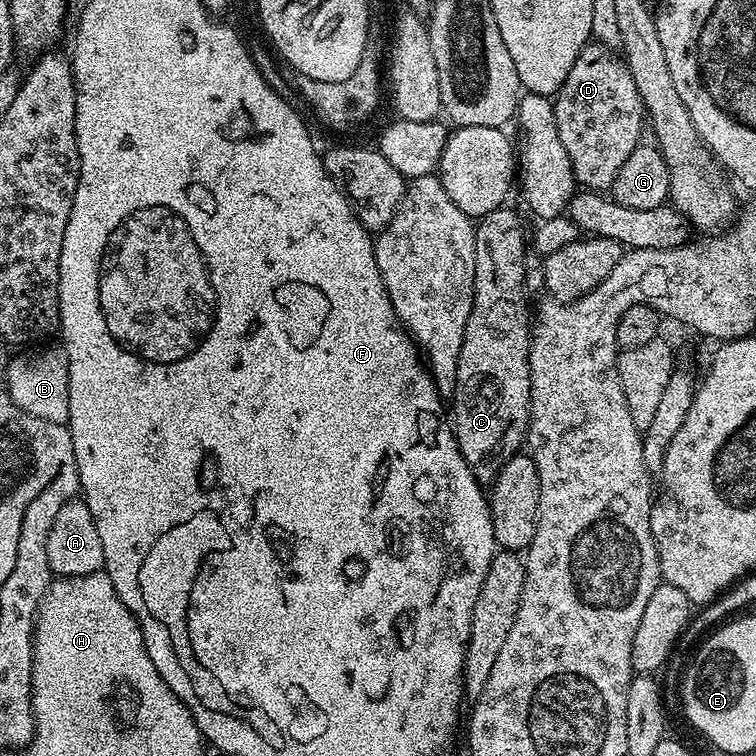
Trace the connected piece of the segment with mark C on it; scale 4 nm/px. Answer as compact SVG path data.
M501 206L490 214L479 217L475 225L474 242L474 302L472 313L462 338L462 350L458 354L456 382L450 393L450 420L454 425L456 441L462 458L470 466L477 482L491 486L502 466L511 456L521 451L528 434L530 414L530 308L523 280L523 256L526 251L526 232L520 225L520 216L509 206Z

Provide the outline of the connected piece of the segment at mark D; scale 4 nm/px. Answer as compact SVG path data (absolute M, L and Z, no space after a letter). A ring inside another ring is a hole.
M589 42L578 54L574 66L570 66L570 74L566 74L566 82L556 92L556 125L558 138L562 138L562 146L566 146L566 154L570 154L570 166L574 170L577 181L604 180L611 182L622 170L622 162L634 154L634 150L642 143L643 132L646 132L646 113L644 100L638 94L638 86L634 86L634 78L628 69L628 63L619 55L616 56L611 47L599 42Z

